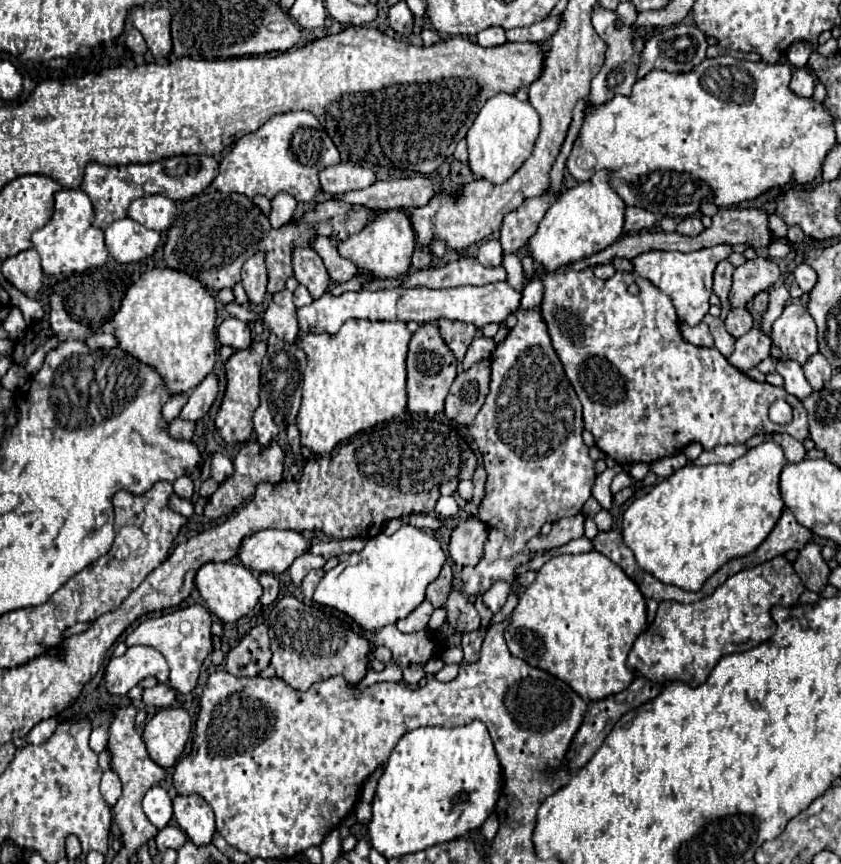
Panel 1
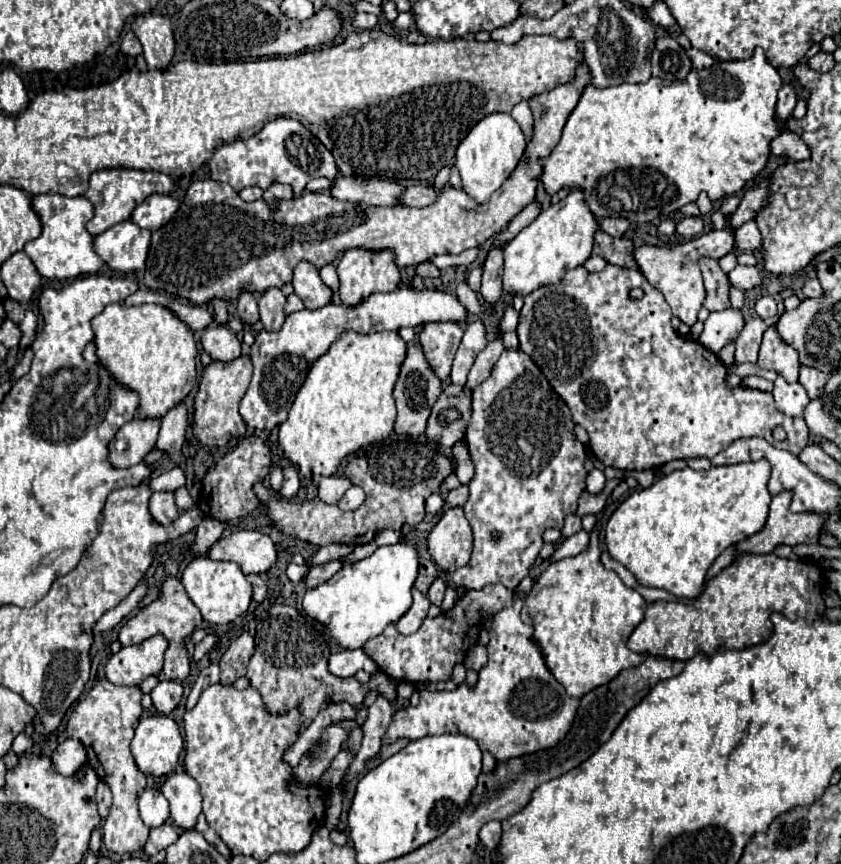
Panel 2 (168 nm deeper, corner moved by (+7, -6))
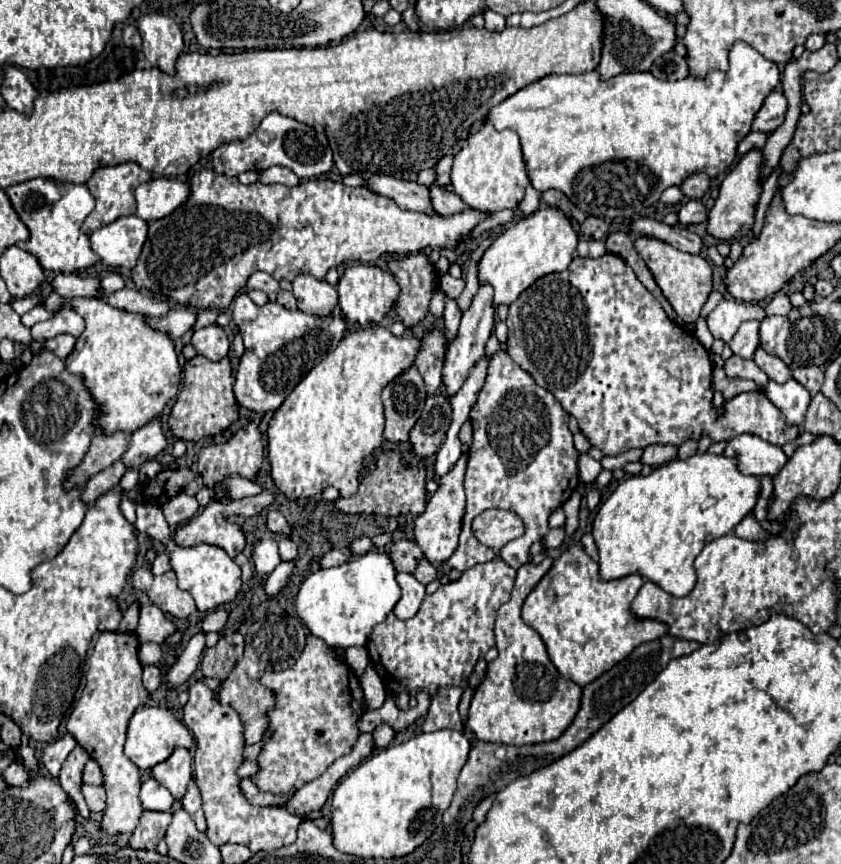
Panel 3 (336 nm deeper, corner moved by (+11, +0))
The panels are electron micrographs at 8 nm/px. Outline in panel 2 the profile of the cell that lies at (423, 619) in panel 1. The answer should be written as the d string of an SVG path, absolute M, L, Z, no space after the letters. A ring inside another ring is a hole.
M416 587L412 589L412 597L414 597L414 603L412 607L398 619L396 623L396 629L402 633L402 635L412 635L418 631L418 627L422 625L422 621L426 619L426 613L428 613L428 607L430 607L430 601L424 593L420 593Z

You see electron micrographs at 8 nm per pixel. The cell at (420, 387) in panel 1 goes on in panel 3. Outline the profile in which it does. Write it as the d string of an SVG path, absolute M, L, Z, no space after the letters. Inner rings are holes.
M416 365L400 373L390 381L382 391L386 427L384 437L394 443L408 441L410 429L418 421L424 401L426 401L426 383L418 373Z

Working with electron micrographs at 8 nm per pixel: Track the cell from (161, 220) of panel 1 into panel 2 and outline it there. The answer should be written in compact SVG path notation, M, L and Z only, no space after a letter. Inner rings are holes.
M150 195L146 197L132 213L132 221L136 225L140 225L142 229L150 229L150 231L156 231L160 229L162 225L166 225L174 213L178 211L180 207L180 201L174 199L172 195Z

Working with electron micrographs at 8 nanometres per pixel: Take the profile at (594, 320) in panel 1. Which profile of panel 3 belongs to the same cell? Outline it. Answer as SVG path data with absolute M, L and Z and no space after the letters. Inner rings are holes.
M606 253L600 259L586 259L586 257L574 257L570 267L562 273L550 273L540 277L536 283L532 283L512 305L508 311L508 353L514 359L514 363L518 363L524 371L528 371L534 381L540 387L546 387L564 407L566 413L574 415L580 431L584 433L584 437L590 441L592 447L598 447L606 457L614 457L620 453L626 453L630 449L646 449L648 445L674 445L680 447L686 441L700 441L704 435L710 437L712 443L720 443L720 441L730 441L740 433L752 433L762 437L764 441L772 443L772 445L786 445L790 441L794 441L798 437L798 427L796 425L786 425L786 417L782 415L782 411L770 403L770 399L764 395L764 391L750 391L750 393L740 393L732 399L726 399L722 403L722 407L714 405L714 391L712 391L712 369L714 363L710 359L710 353L702 347L702 343L696 339L696 335L692 335L686 329L680 329L676 323L672 323L668 319L668 315L664 313L662 305L656 301L656 297L636 279L634 271L626 265L626 261L618 255Z

